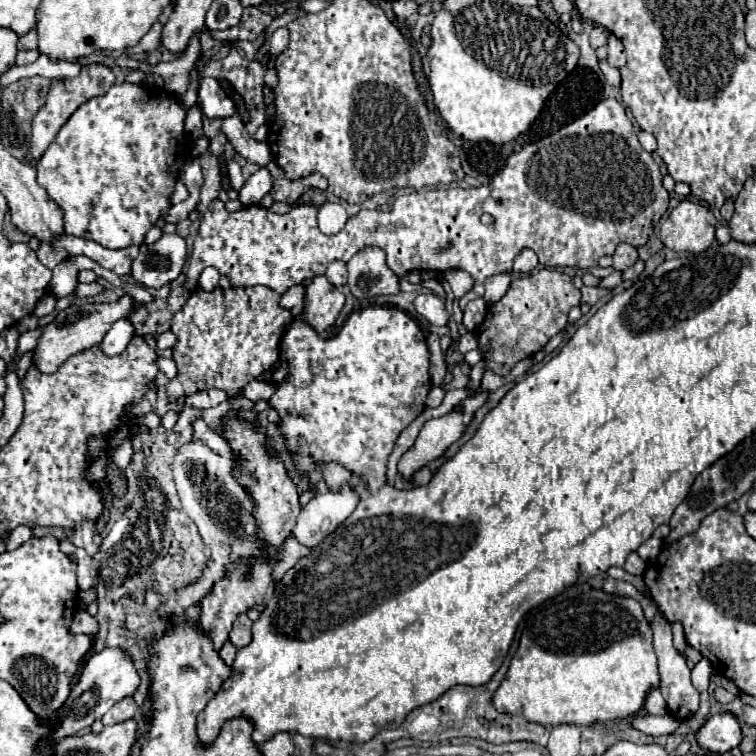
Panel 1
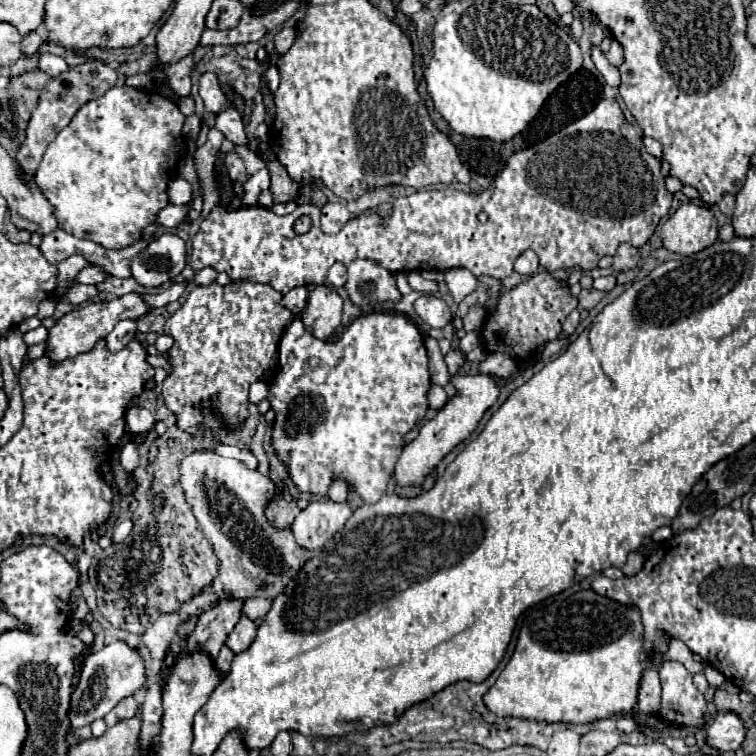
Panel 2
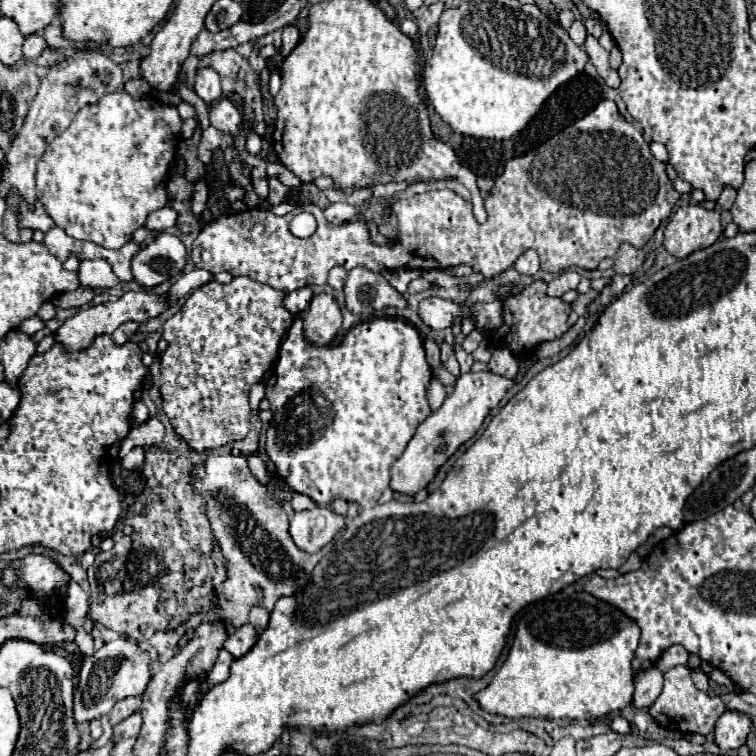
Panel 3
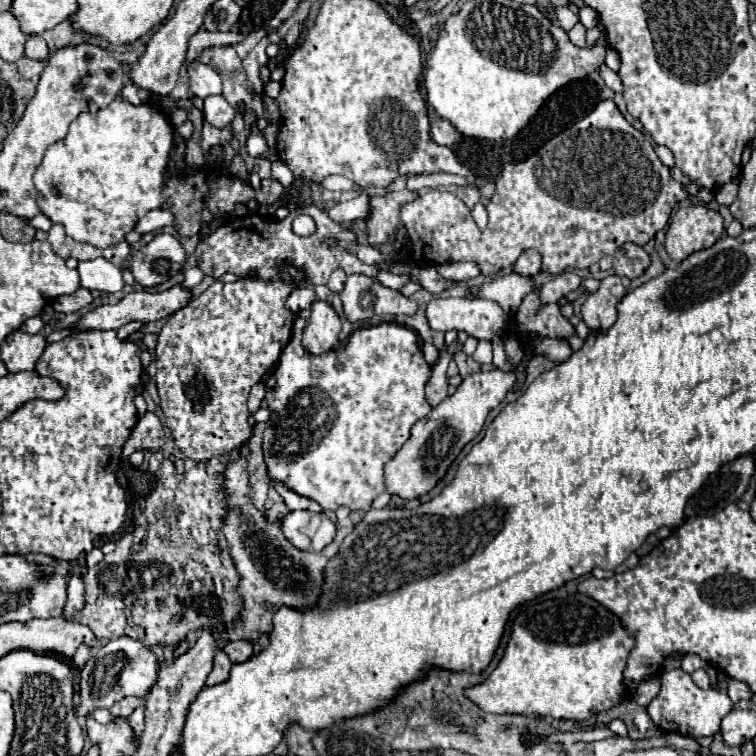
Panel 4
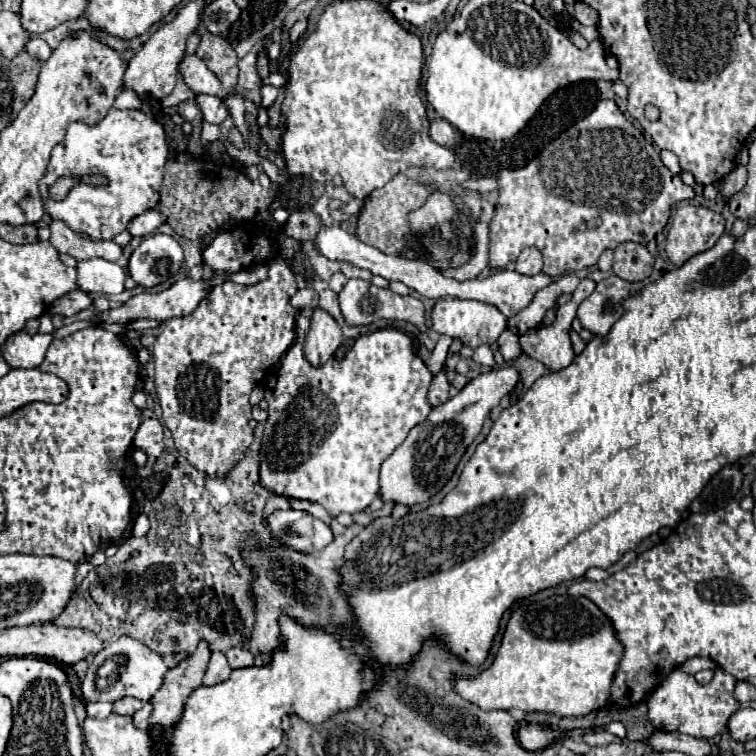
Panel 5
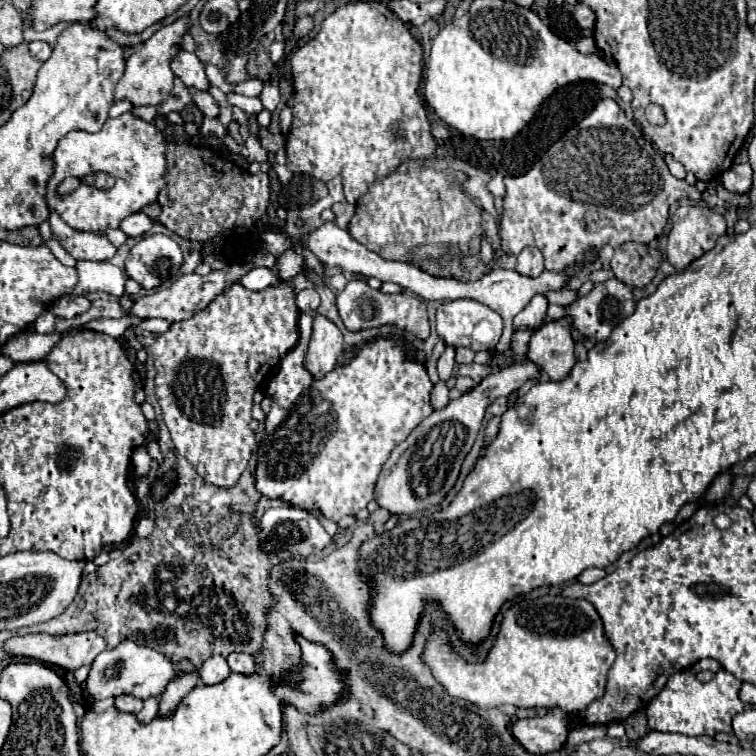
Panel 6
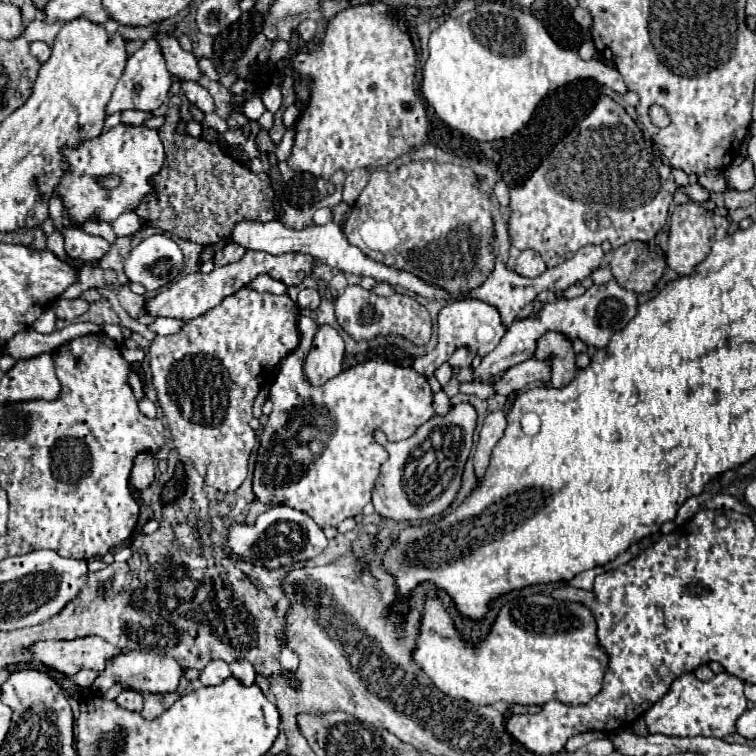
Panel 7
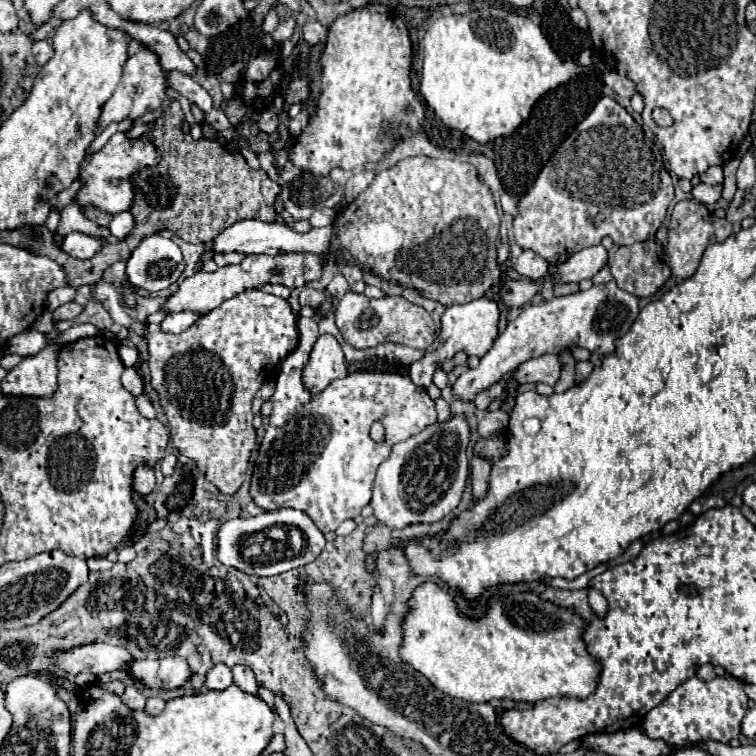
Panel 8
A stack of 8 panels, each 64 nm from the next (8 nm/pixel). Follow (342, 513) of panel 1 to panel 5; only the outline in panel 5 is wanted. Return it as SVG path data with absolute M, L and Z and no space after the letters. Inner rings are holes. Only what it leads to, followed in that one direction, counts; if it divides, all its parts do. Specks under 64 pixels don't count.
M276 510L266 518L266 522L270 536L296 552L312 554L326 548L334 540L332 530L304 510Z

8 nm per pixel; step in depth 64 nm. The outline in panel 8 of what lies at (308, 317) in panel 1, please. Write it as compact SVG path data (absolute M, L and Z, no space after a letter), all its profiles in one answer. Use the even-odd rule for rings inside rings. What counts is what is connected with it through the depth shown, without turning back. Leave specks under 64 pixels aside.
M322 334L312 348L308 364L304 366L304 388L308 388L308 392L312 394L318 394L330 382L344 376L348 376L348 368L340 344L336 342L336 338Z

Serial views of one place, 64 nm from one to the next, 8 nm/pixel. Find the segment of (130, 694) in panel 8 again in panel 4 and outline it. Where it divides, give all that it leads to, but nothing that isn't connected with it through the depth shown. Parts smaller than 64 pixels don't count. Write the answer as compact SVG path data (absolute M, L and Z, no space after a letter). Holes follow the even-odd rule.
M122 698L120 702L116 702L112 708L110 708L110 714L116 718L116 716L124 716L128 718L138 706L142 706L144 700L142 698Z

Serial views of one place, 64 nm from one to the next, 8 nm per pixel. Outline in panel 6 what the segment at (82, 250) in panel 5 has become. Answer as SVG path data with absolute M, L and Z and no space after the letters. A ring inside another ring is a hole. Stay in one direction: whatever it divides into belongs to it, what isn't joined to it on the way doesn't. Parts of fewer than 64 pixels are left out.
M50 212L50 226L52 226L52 234L60 240L64 250L76 260L100 262L116 254L116 248L108 242L106 236L74 230L60 218L58 212Z

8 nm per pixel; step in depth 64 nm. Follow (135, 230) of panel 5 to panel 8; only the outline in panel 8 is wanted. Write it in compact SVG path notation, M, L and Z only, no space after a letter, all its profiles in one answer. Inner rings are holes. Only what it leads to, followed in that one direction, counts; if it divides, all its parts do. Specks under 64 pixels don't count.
M120 212L120 214L116 214L114 220L110 222L108 230L110 230L110 234L112 234L114 238L122 240L122 238L132 230L132 226L134 226L132 214L130 214L130 212Z

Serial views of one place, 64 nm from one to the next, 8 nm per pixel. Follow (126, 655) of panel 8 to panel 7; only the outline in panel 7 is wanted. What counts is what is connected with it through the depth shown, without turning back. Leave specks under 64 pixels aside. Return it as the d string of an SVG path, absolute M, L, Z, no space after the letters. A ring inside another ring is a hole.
M88 636L88 638L78 638L78 640L70 640L70 642L38 642L32 646L32 654L36 656L38 662L46 664L48 668L56 668L58 672L66 674L68 678L72 678L78 670L82 668L90 668L96 672L102 672L108 664L108 660L112 656L118 656L118 648L108 644L106 640L98 638L98 636Z

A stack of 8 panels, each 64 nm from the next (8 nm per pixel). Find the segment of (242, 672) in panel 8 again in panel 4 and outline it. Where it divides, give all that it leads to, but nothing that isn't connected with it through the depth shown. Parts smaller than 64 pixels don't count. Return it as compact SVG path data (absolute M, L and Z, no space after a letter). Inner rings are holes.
M244 640L228 642L224 646L224 652L232 660L232 664L242 664L244 660L250 660L252 658L252 644L250 642L244 642Z

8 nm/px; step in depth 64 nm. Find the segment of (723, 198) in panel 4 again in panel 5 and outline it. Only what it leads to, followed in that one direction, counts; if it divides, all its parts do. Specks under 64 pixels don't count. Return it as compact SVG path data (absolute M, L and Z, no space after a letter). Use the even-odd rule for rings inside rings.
M736 166L736 168L734 168L728 176L724 176L722 182L720 182L720 194L722 194L722 198L726 200L728 196L740 192L740 190L744 188L746 180L748 180L748 170L746 170L746 166Z

